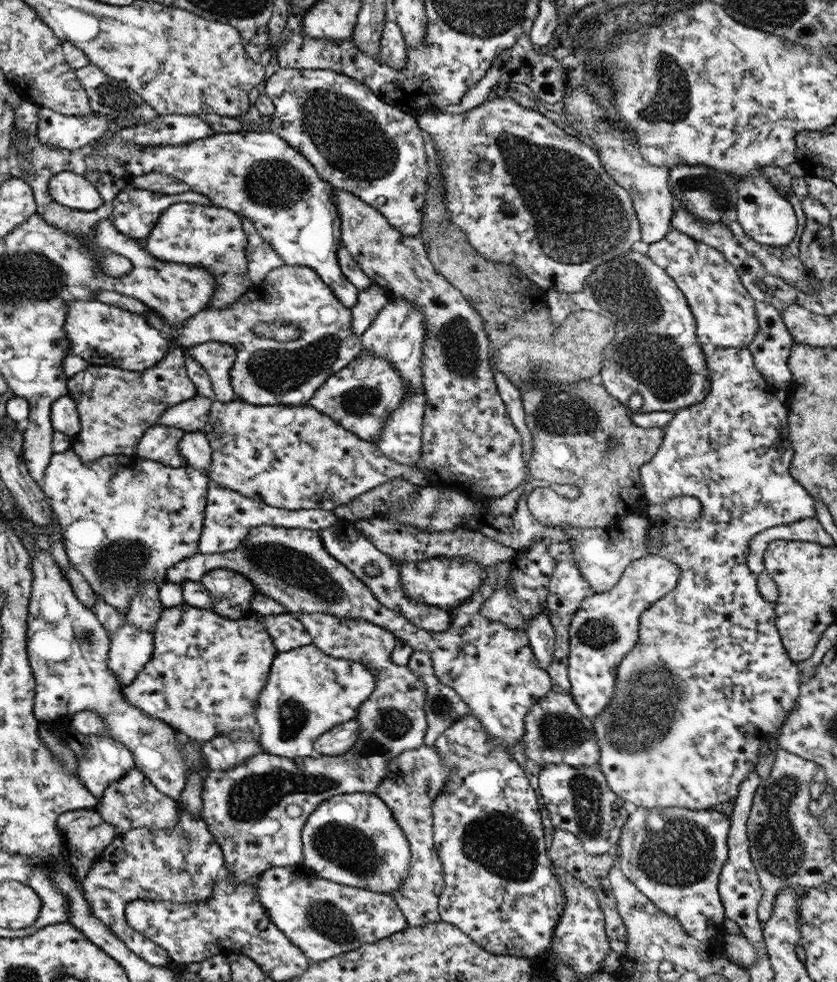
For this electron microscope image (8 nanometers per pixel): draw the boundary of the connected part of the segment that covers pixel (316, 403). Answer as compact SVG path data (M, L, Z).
M360 352L349 366L325 380L308 404L318 412L333 417L350 432L357 433L362 440L378 443L386 421L410 395L410 388L411 384L407 384L389 360L371 352Z

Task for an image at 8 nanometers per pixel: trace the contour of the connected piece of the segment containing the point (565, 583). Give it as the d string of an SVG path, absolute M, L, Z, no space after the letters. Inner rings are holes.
M557 543L552 548L552 552L560 563L558 564L557 571L554 573L554 580L550 583L550 592L545 612L550 619L550 623L552 623L552 627L554 627L554 631L556 631L556 644L552 660L546 671L554 682L556 682L556 686L560 686L560 688L564 688L564 690L568 691L569 688L572 687L572 681L569 680L568 673L570 656L569 628L573 622L573 616L576 614L582 600L592 595L594 592L589 581L581 575L578 562L574 560L574 547L568 546L566 543Z

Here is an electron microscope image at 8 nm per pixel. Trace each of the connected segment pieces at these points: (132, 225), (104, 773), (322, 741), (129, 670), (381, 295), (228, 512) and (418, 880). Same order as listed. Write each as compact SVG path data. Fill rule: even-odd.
M130 182L115 196L112 202L113 211L109 219L113 221L118 232L136 240L144 240L151 234L156 224L158 224L162 214L164 214L168 208L172 207L173 204L181 202L212 205L209 198L206 198L206 196L202 194L192 192L191 190L182 194L157 193L136 188L133 182Z
M58 717L56 720L48 721L56 725L61 732L61 737L64 742L67 742L67 747L74 751L78 764L78 777L83 785L99 800L104 795L104 792L116 783L117 780L124 778L130 770L137 768L136 758L133 756L133 751L126 748L125 744L108 735L85 735L76 732L71 728L69 717Z
M356 719L337 724L325 732L314 745L318 756L340 756L346 754L356 743L361 734L361 724Z
M126 620L113 634L110 648L109 668L117 673L122 686L129 685L150 662L156 644L152 632L142 631Z
M372 284L366 290L360 290L358 302L352 308L353 331L358 336L361 336L372 324L377 312L388 302L388 299L386 290L382 290L382 287L376 284Z
M209 483L208 506L204 509L205 530L199 542L201 554L222 554L240 547L246 536L257 527L300 528L312 531L324 530L337 523L338 517L333 511L309 509L304 511L277 508L262 501L254 501L233 489Z
M423 744L420 748L410 751L404 751L397 758L389 762L388 771L385 778L382 779L380 786L377 788L377 794L385 801L386 804L396 815L397 823L405 831L405 835L412 848L412 866L409 868L409 876L405 879L403 887L398 891L394 891L392 896L397 904L401 907L401 911L405 915L410 927L422 927L426 923L437 923L441 920L439 911L440 896L445 888L444 865L441 863L440 853L437 843L433 836L433 803L442 790L446 788L449 782L449 776L454 775L452 769L446 767L444 760L441 760L441 753L438 748L426 746Z

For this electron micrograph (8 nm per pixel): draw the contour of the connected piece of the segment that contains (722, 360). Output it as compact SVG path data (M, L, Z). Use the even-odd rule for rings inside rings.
M716 347L709 360L710 387L709 395L702 403L694 404L675 411L672 422L663 431L665 432L663 443L656 454L640 470L641 481L645 486L645 498L650 505L664 505L668 501L678 497L692 496L702 501L705 510L702 511L702 520L696 524L687 524L664 519L653 521L656 528L664 530L659 548L650 539L646 541L646 551L651 556L665 557L667 560L677 562L681 574L677 586L662 599L653 602L653 606L642 614L641 638L637 640L637 646L628 652L621 660L617 668L616 695L612 703L604 712L593 721L593 736L600 749L598 766L605 774L609 787L625 802L634 802L637 807L680 807L694 810L712 809L717 804L728 802L738 796L740 785L747 776L756 769L759 759L759 750L766 739L772 738L777 728L785 722L786 717L794 710L800 694L802 674L799 664L795 663L786 652L776 629L775 603L768 602L760 594L757 574L748 568L747 553L749 543L753 536L766 531L774 526L792 524L802 518L814 518L817 516L815 501L810 493L790 474L789 466L794 451L789 438L789 426L787 423L786 407L777 399L776 389L770 386L764 377L758 372L754 364L752 353L744 348L720 348Z

